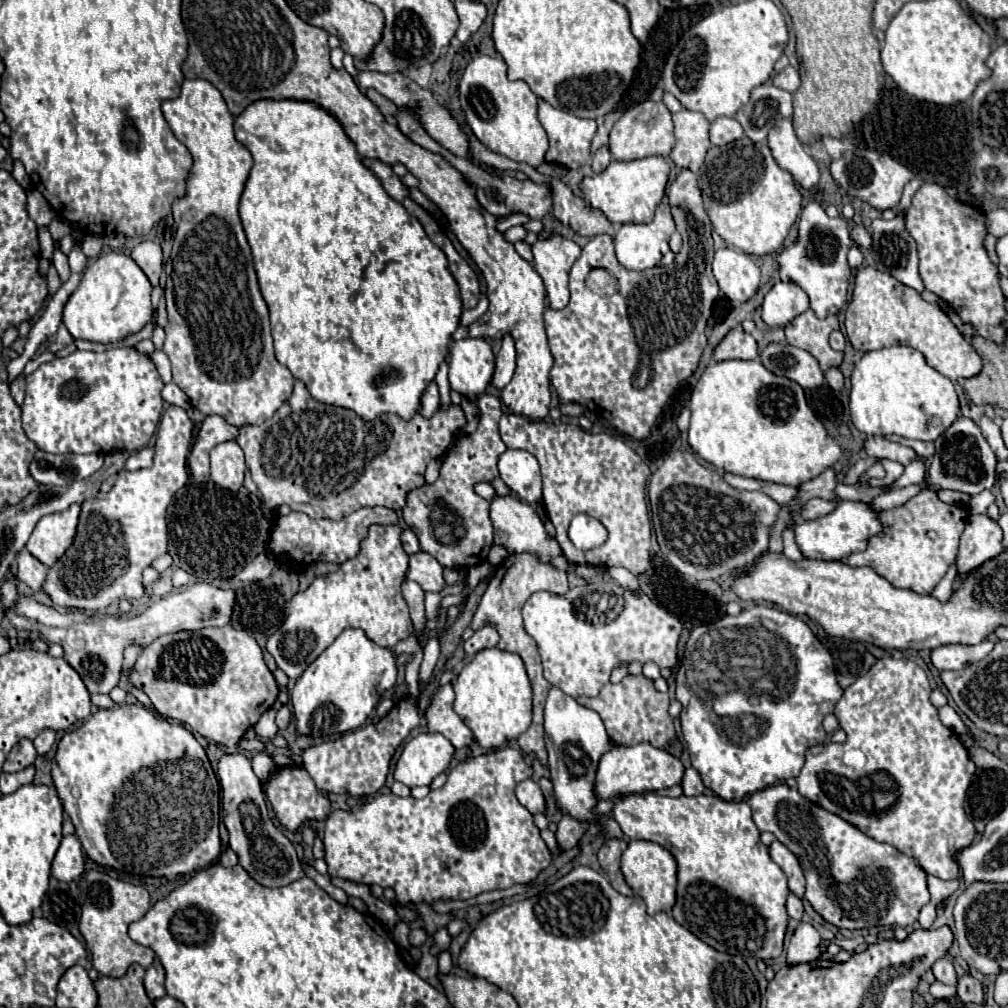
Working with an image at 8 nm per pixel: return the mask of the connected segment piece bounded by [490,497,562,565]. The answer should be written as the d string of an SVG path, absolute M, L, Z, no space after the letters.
M496 497L490 503L490 517L494 523L494 543L502 545L508 553L530 553L546 565L552 565L552 559L562 555L560 545L546 533L538 513L528 503L522 503L516 497Z

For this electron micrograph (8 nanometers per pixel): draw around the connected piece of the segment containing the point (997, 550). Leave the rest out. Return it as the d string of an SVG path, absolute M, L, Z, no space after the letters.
M970 515L960 537L960 553L956 559L958 575L970 575L974 569L998 557L1000 553L1004 553L1004 545L998 523L986 515Z

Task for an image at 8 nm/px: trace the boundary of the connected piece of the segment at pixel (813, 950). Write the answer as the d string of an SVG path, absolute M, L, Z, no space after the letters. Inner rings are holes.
M800 923L790 937L788 945L788 963L798 965L798 963L808 963L820 957L818 951L820 945L820 933L810 925L810 923Z

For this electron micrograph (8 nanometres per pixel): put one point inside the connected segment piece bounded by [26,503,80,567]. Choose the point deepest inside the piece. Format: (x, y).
(52, 535)

